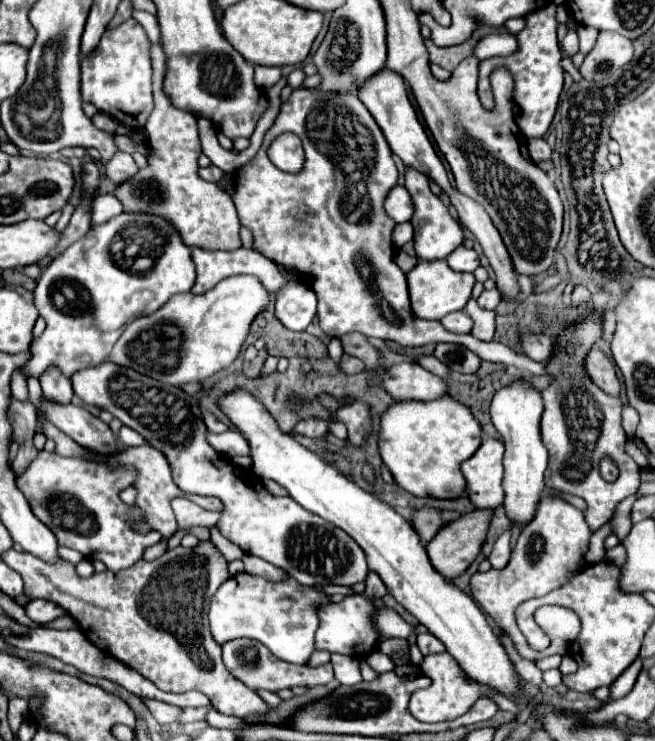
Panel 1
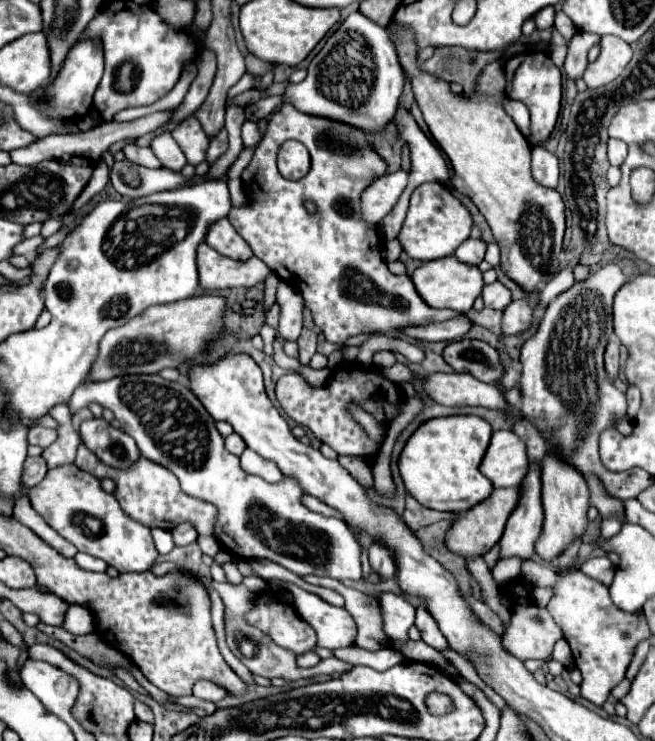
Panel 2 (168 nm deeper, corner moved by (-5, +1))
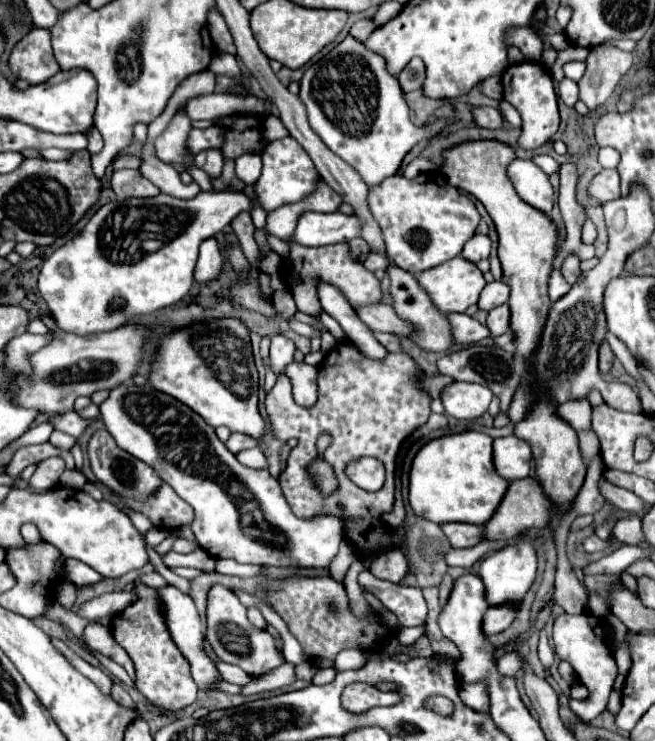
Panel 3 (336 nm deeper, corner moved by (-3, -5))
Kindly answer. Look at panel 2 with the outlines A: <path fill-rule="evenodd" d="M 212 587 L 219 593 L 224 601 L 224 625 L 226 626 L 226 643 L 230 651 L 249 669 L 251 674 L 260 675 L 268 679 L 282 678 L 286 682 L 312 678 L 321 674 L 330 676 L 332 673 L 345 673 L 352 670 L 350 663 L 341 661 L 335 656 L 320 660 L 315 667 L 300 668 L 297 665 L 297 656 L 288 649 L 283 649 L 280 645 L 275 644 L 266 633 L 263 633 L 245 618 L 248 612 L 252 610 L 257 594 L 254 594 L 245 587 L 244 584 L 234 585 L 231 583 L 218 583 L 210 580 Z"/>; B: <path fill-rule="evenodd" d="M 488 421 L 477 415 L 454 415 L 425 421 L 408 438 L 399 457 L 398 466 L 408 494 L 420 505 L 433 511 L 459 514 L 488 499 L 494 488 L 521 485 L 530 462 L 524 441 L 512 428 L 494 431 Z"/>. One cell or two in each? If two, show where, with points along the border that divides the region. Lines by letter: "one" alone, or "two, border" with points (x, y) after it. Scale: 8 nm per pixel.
A: one
B: two, border (493, 430), (478, 468), (494, 487)

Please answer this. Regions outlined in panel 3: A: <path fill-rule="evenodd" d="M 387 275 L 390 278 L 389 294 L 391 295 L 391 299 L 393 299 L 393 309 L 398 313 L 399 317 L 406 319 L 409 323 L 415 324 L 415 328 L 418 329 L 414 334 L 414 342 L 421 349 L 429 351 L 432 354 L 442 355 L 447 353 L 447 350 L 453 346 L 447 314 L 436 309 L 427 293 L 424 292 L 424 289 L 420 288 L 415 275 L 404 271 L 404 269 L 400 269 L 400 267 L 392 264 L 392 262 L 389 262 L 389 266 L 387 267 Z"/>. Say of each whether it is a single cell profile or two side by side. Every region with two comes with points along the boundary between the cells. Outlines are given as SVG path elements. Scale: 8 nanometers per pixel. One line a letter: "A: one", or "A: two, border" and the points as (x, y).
A: one

